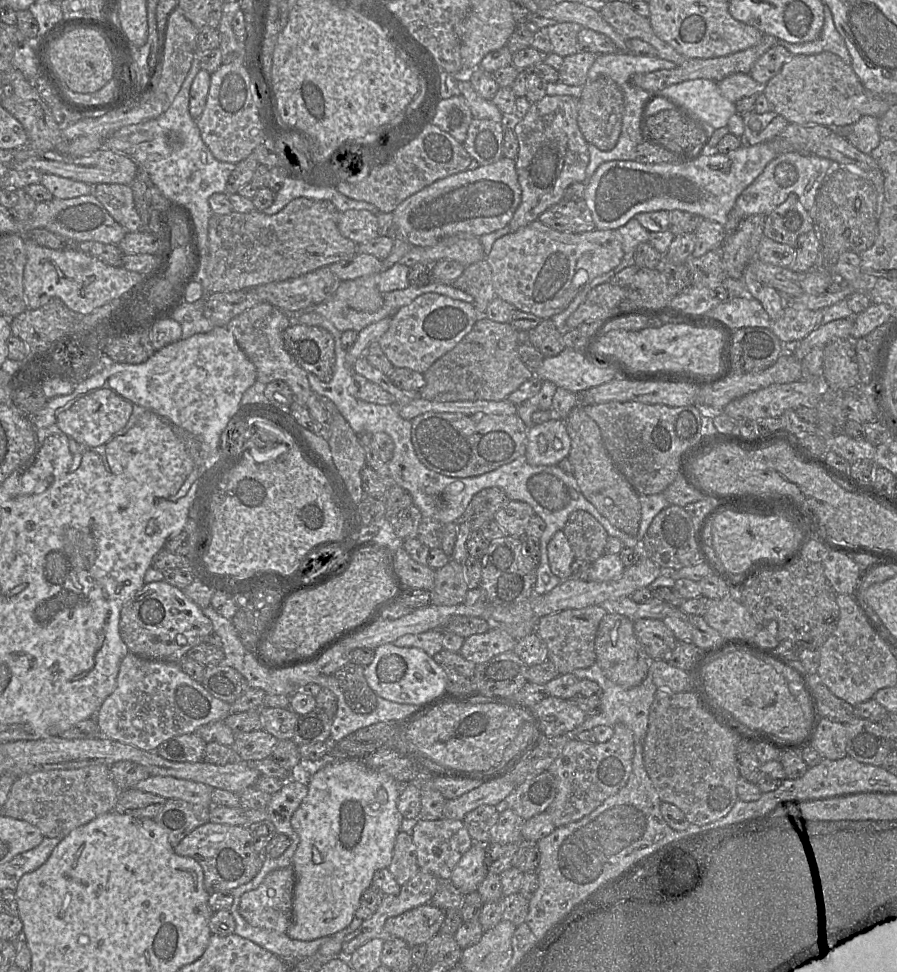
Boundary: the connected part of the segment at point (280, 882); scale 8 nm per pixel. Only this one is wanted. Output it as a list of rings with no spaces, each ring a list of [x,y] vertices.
[[[292,865],[274,870],[265,877],[256,889],[247,891],[241,896],[239,912],[254,927],[286,933],[293,917],[294,886],[295,874]]]

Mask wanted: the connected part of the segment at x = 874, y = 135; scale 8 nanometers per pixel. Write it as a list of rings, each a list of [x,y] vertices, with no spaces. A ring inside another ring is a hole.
[[[864,115],[853,125],[830,128],[846,139],[852,146],[865,154],[870,154],[880,142],[879,119]]]

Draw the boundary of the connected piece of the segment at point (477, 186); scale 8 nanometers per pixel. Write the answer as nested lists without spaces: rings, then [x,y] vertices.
[[[502,157],[497,162],[479,166],[435,181],[405,199],[392,212],[397,238],[417,247],[434,246],[443,238],[457,234],[475,237],[507,226],[521,202],[521,188],[515,160]]]

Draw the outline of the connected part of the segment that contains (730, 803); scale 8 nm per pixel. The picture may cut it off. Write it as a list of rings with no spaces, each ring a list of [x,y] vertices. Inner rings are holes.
[[[658,689],[649,711],[648,729],[643,743],[643,761],[661,802],[668,802],[678,807],[684,813],[688,822],[694,825],[704,825],[726,816],[738,800],[737,780],[740,777],[736,766],[736,747],[738,743],[739,741],[731,731],[718,724],[715,719],[700,706],[693,692],[675,693],[670,690]]]

